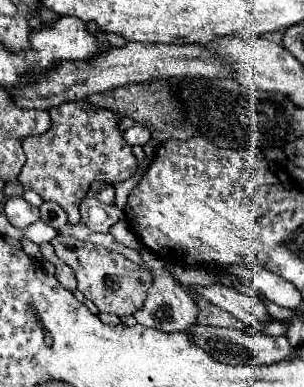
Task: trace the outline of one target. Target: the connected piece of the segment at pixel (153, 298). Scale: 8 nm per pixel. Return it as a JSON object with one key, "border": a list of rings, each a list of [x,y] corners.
{"border":[[[141,248],[139,250],[141,254],[141,260],[143,264],[151,270],[151,272],[159,272],[153,276],[153,284],[147,292],[147,300],[143,304],[141,310],[137,310],[133,316],[139,324],[143,326],[151,326],[151,328],[159,328],[163,332],[185,332],[193,320],[197,320],[197,304],[193,304],[193,298],[183,290],[183,286],[173,278],[173,274],[167,270],[165,262],[155,254],[155,252],[149,252],[147,248]]]}

